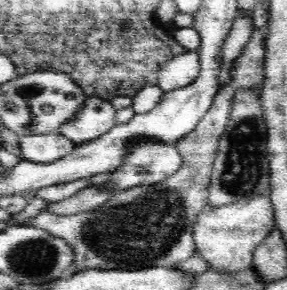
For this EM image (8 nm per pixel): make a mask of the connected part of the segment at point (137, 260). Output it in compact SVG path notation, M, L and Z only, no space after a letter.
M256 29L245 45L243 53L233 63L233 77L217 95L195 125L175 147L183 156L183 165L177 173L151 185L135 186L113 192L111 198L96 209L77 215L40 213L24 225L43 229L67 242L75 253L69 274L89 269L141 270L151 267L169 267L181 264L194 254L192 238L197 216L208 205L208 187L216 160L218 141L225 131L232 108L232 97L247 88L259 88L265 79L265 29Z

